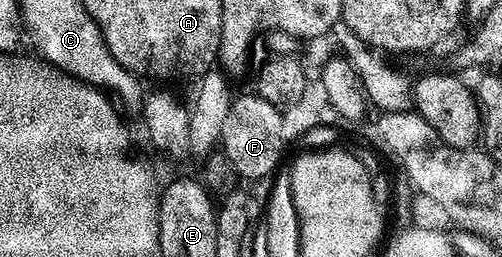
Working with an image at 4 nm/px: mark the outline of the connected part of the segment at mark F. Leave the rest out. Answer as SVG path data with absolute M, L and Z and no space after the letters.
M255 92L232 99L227 116L224 117L219 146L242 179L265 178L280 164L281 153L287 148L281 117L282 111L267 104L267 100L263 100Z

